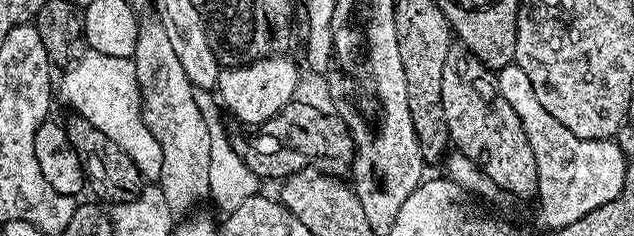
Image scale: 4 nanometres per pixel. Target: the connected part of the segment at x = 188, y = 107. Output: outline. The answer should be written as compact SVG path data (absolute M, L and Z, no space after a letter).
M140 20L133 60L137 71L139 94L143 100L145 127L149 127L149 131L153 131L153 139L161 143L163 158L157 187L165 195L172 214L183 215L191 211L186 209L193 208L202 197L206 198L210 191L209 127L205 125L202 109L197 105L195 98L197 90L192 85L189 75L185 75L181 59L177 59L173 43L169 43L169 35L162 21Z

